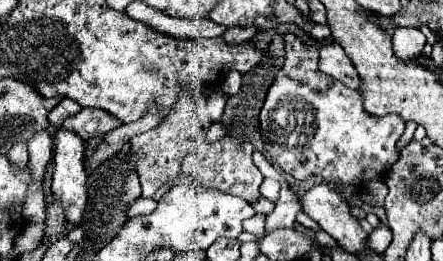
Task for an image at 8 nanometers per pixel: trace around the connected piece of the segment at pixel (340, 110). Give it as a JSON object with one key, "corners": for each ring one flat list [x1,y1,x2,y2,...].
{"corners":[[285,34,285,64,271,84,265,104,259,114,261,124,261,140,265,150,277,160,285,174,291,174,299,184,303,184,311,176,319,176,325,182,341,184,341,186,367,186,371,180,381,180,389,172,389,168,399,158,397,142,403,136,405,120,399,116,381,116,375,118,365,112,361,94,355,90,347,90,337,80,331,80,327,74,319,72,317,60,319,50,315,46,303,44,295,34]]}

